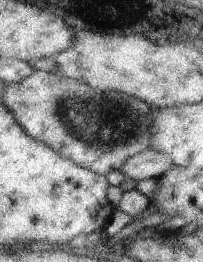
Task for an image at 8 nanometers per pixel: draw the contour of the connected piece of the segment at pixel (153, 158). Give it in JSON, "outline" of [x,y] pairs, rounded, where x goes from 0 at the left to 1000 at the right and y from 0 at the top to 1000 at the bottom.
{"outline":[[[754,565],[670,588],[611,626],[611,660],[655,687],[783,683],[852,641],[857,611],[837,595]]]}

